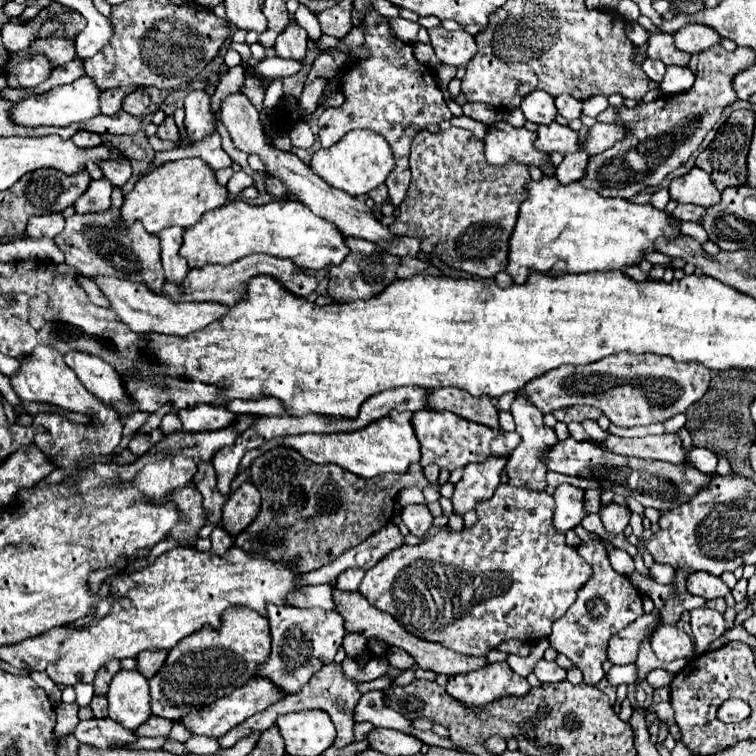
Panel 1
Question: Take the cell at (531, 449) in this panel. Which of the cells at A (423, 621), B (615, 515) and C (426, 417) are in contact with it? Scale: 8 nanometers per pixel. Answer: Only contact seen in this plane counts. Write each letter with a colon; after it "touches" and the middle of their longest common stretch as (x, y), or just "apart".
A: touches (525, 487)
B: apart
C: touches (518, 444)

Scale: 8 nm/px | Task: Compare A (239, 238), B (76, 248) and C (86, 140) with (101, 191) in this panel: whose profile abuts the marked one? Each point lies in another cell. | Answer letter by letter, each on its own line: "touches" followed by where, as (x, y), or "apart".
A: apart
B: touches (94, 212)
C: apart

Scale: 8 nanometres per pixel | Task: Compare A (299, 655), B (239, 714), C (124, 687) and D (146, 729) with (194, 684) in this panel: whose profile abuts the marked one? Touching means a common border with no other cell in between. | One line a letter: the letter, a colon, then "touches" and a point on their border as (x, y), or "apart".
A: touches (270, 645)
B: touches (218, 698)
C: touches (150, 698)
D: touches (162, 717)

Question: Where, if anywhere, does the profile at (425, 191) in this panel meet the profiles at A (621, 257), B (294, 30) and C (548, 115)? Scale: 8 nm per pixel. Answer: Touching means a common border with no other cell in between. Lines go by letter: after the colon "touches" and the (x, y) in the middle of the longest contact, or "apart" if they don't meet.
A: touches (515, 223)
B: apart
C: apart

